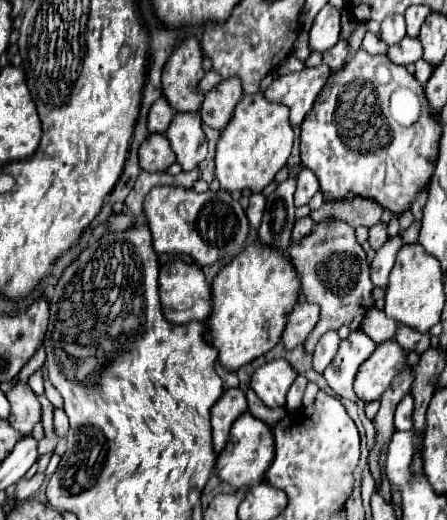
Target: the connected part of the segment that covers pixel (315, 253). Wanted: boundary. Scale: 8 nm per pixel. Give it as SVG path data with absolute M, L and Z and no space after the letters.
M318 223L310 235L288 247L288 255L302 281L302 293L310 303L320 305L322 309L318 325L306 339L306 351L314 351L318 339L330 329L338 329L340 325L348 325L352 331L360 329L364 315L374 307L374 283L370 281L368 257L362 245L356 241L354 229L348 223L338 223L336 239L330 243L330 247L320 247L320 235L326 235L324 223Z

